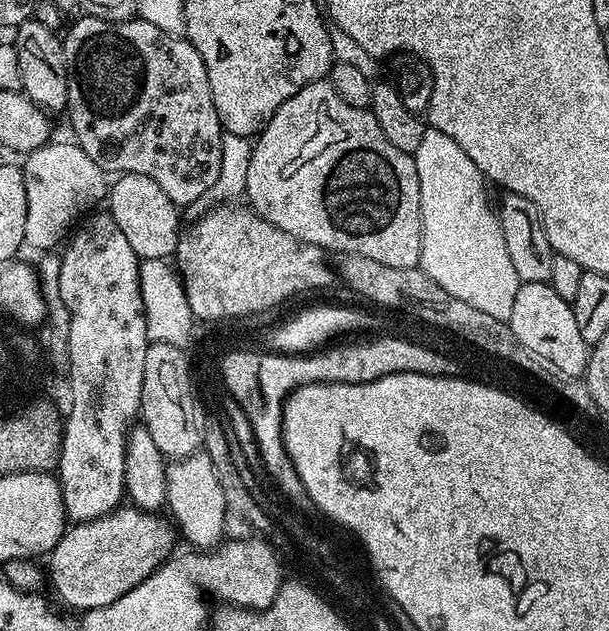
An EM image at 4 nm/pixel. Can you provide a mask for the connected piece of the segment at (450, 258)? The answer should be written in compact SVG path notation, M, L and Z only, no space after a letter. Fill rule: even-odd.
M424 130L421 137L421 149L413 157L417 165L417 181L421 193L421 221L423 222L423 240L421 241L421 257L419 267L433 279L446 293L458 300L473 305L482 313L492 317L510 320L513 313L513 297L517 297L519 278L513 270L513 261L509 261L509 249L505 249L505 237L499 228L499 216L487 204L487 187L483 175L469 161L469 153L453 141L453 137L445 137L445 133Z

